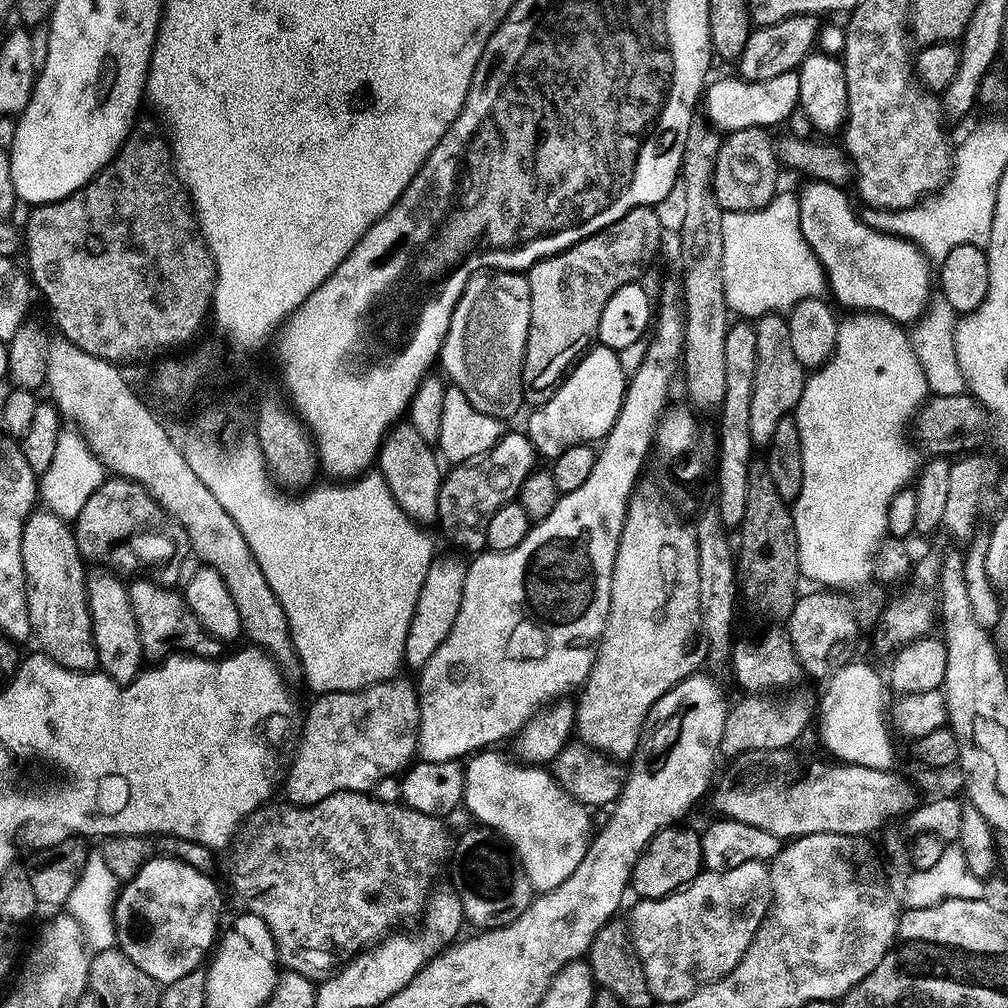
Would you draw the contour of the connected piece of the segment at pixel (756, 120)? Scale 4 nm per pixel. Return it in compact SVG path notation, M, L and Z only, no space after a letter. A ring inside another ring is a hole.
M790 70L762 80L746 80L734 75L720 78L707 85L704 103L708 112L707 119L722 132L729 132L746 127L774 127L790 117L799 107L801 78L799 71Z

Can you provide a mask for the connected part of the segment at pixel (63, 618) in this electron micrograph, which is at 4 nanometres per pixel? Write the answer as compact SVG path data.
M45 508L35 509L31 515L28 516L26 525L23 527L22 532L22 564L23 564L23 574L25 575L26 581L26 604L27 610L30 615L30 624L32 628L33 637L37 639L39 644L39 649L44 652L45 655L51 657L52 660L58 662L63 668L72 669L75 672L86 672L93 671L97 667L97 648L94 646L94 636L93 636L93 624L92 616L89 613L88 608L88 592L87 592L87 570L83 556L77 548L75 531L71 528L71 525L61 519L60 516L53 514L51 511Z

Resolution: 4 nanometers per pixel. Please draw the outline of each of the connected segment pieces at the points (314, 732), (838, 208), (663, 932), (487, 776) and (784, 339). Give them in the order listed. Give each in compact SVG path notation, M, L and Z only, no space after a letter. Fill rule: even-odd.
M400 679L383 680L353 692L325 692L315 697L316 701L309 706L308 713L305 716L303 713L298 743L295 745L296 761L289 772L287 769L282 784L282 792L284 788L288 795L285 796L287 803L303 806L322 802L322 798L330 798L330 794L339 792L371 793L375 784L382 783L395 772L403 773L417 759L420 743L420 693L413 681L411 684L408 680Z
M812 180L806 184L808 185L798 192L802 221L800 229L804 241L810 245L818 262L824 267L827 287L836 295L835 303L848 308L844 310L878 312L901 326L908 326L919 320L924 315L924 309L928 307L928 287L931 284L933 287L934 284L933 277L932 280L928 277L929 259L912 241L879 232L878 229L872 229L865 224L861 217L856 217L856 212L848 201L848 192L843 187L836 187L822 180Z
M763 860L742 862L742 866L726 868L722 872L701 871L700 875L696 879L691 880L687 886L681 888L678 892L671 892L668 896L663 896L657 900L640 898L635 902L637 904L633 906L632 913L626 916L626 923L628 931L632 933L632 945L636 948L638 958L642 962L642 970L646 970L646 982L650 982L652 995L659 1003L661 1000L664 1004L676 1006L681 1000L690 998L703 984L709 984L726 974L730 974L730 970L734 970L734 966L738 966L738 962L742 962L742 958L746 954L746 950L750 946L754 934L760 929L762 922L766 918L768 907L772 905L772 874L769 865Z
M481 750L467 761L464 772L463 807L472 811L473 821L485 828L500 833L515 848L524 863L526 874L537 893L549 892L557 888L582 862L588 852L588 845L594 835L594 825L589 809L577 802L560 783L553 778L551 771L544 766L525 766L511 755L503 756L500 750Z
M769 312L767 316L759 317L754 327L757 332L757 370L753 382L750 430L753 445L767 446L774 438L774 430L778 430L778 422L789 419L795 413L802 398L806 369L802 362L798 362L798 354L794 354L790 326L781 313Z

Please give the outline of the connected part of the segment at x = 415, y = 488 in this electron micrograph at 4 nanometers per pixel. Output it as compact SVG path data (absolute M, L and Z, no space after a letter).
M411 422L393 424L378 449L378 472L384 476L386 486L397 500L398 506L404 508L405 514L421 526L433 523L438 514L438 490L442 479L439 463L441 461L433 445L425 442Z

